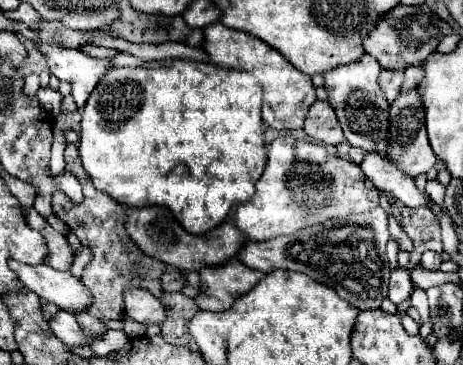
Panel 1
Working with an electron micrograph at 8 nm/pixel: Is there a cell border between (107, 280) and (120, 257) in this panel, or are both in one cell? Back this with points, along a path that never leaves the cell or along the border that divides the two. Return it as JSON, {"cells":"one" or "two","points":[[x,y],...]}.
{"cells":"one","points":[[116,272]]}

